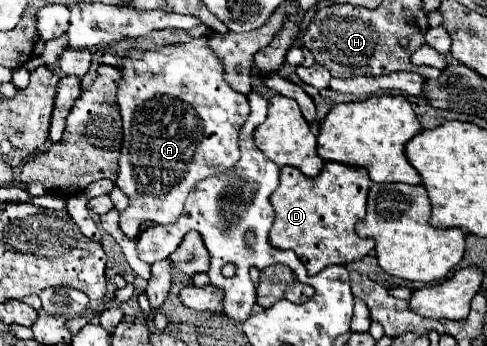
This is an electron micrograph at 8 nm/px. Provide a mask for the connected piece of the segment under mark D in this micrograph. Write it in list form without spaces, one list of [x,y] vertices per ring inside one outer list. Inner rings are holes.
[[[324,162],[318,176],[308,178],[298,168],[280,168],[280,188],[274,190],[270,202],[276,218],[270,228],[270,244],[278,250],[292,250],[306,266],[308,274],[318,274],[332,264],[350,264],[364,258],[372,248],[372,238],[360,238],[354,232],[356,222],[366,214],[366,196],[372,180],[364,168],[348,168]]]

